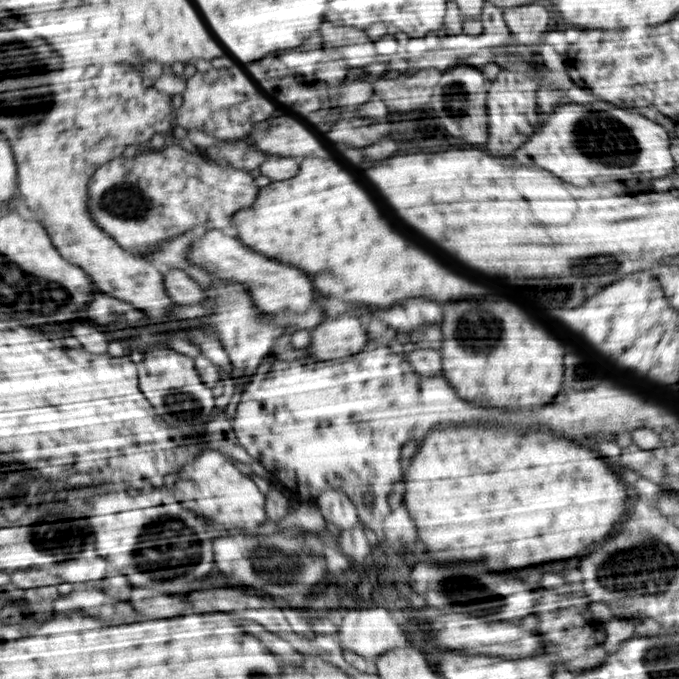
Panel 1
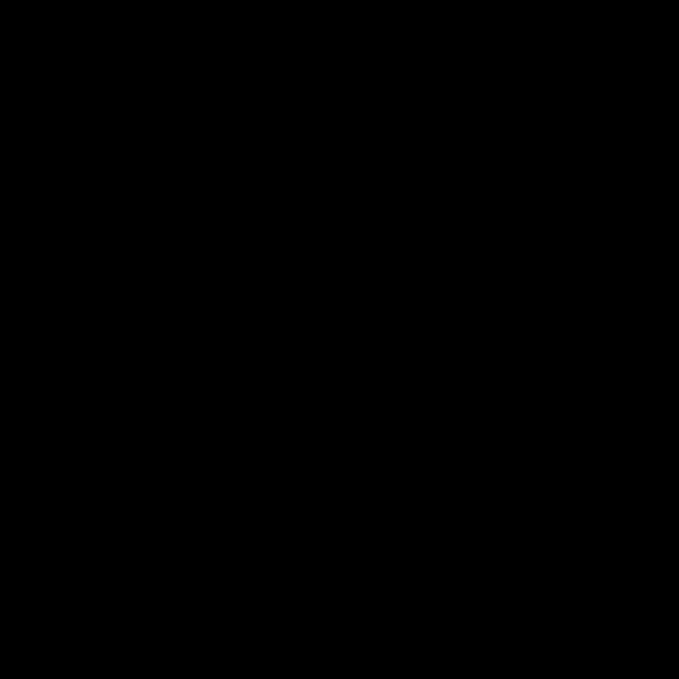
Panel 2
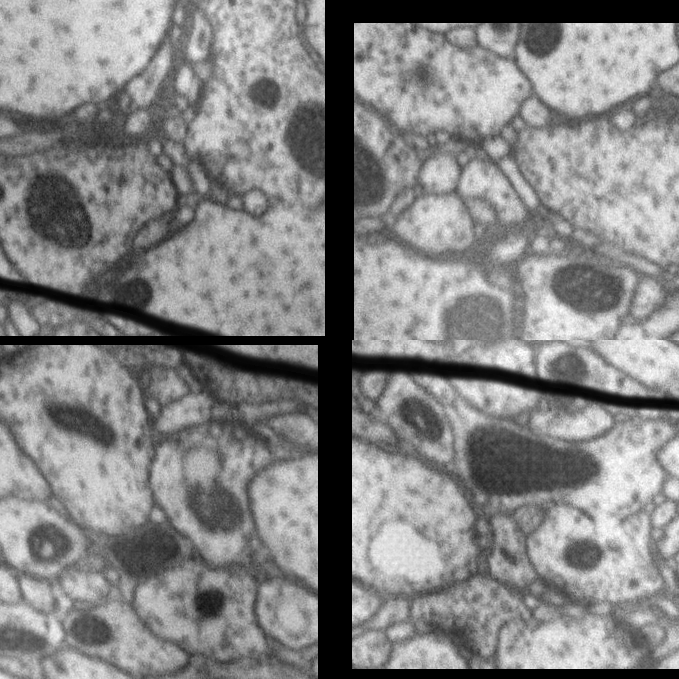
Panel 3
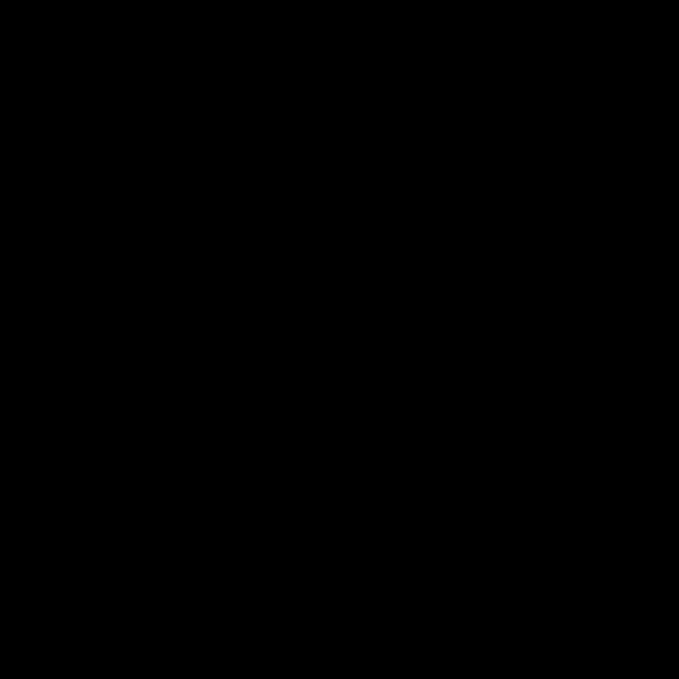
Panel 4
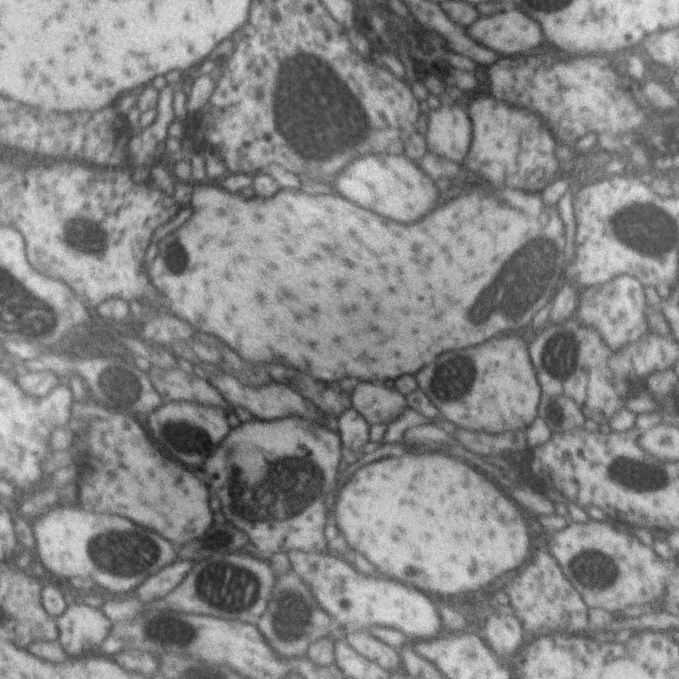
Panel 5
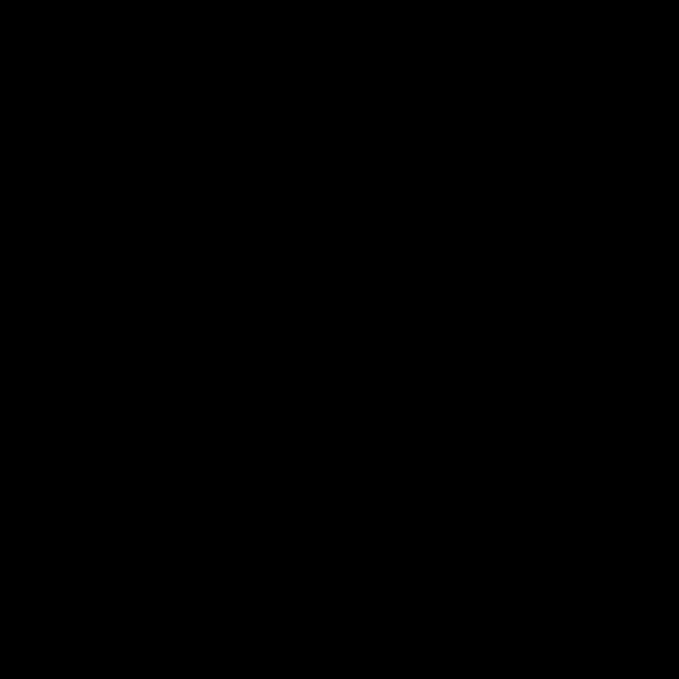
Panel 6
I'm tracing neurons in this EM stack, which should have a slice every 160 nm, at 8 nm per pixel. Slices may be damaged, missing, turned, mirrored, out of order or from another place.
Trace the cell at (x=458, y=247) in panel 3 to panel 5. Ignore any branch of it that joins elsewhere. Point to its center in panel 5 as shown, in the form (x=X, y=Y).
(x=397, y=189)

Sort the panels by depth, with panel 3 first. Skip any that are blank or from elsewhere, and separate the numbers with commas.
3, 5, 1

